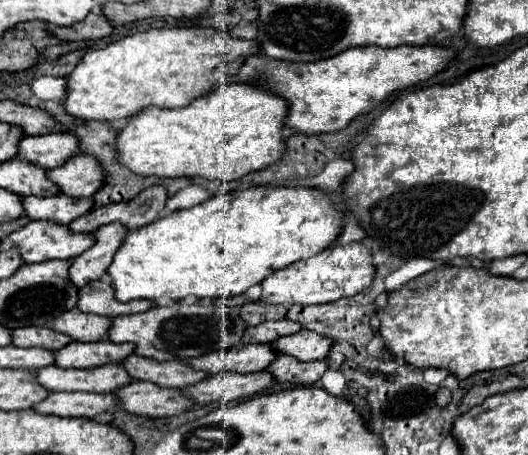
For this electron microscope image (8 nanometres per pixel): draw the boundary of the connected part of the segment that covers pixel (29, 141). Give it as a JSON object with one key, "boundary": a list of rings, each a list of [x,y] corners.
{"boundary":[[[49,133],[49,135],[35,135],[25,137],[19,143],[19,157],[37,163],[45,169],[55,169],[65,165],[65,159],[79,155],[77,151],[77,137],[73,133]]]}

